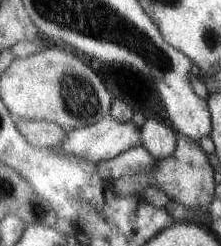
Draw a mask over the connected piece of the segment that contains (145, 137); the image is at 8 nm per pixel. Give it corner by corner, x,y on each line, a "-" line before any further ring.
147,119
141,127
142,145
159,161
175,155
180,134
168,120

